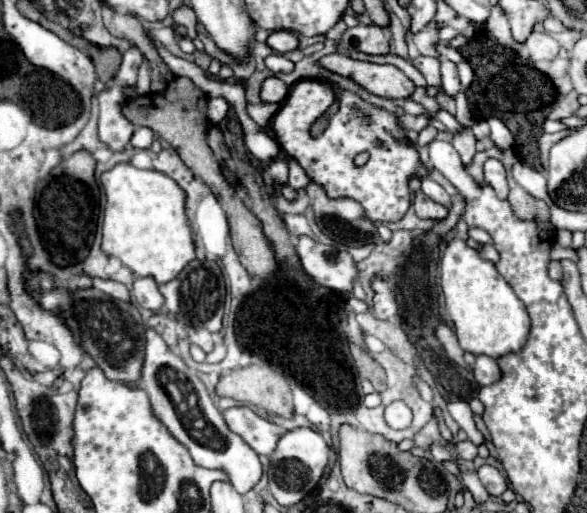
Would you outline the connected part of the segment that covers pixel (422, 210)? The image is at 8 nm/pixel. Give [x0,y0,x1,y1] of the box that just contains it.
[412,190,448,220]

